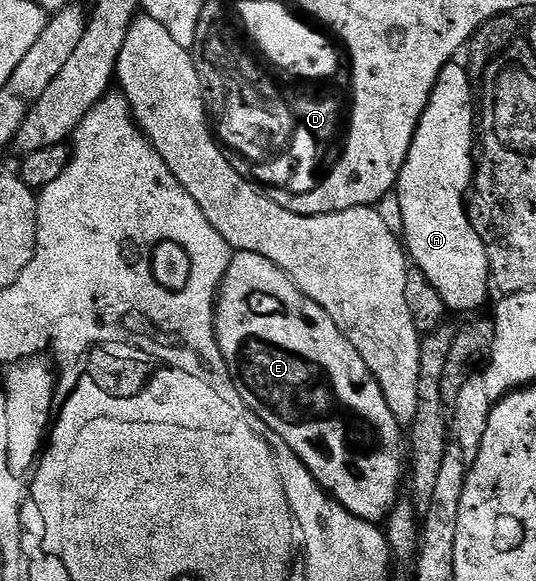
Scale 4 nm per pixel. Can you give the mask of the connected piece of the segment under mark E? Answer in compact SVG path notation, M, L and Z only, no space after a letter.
M235 252L218 287L214 337L230 368L236 391L240 391L240 399L292 447L319 487L352 515L365 521L385 522L390 510L399 504L398 492L408 473L404 425L392 415L392 407L388 407L380 383L368 371L368 363L348 343L340 327L332 323L328 311L301 293L292 278L272 263L272 259L264 259L259 253Z

